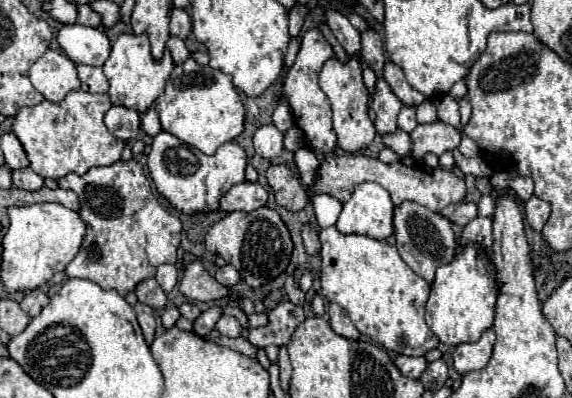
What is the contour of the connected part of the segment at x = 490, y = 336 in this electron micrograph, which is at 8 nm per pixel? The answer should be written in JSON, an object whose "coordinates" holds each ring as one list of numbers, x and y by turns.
{"coordinates":[[487,328,479,342,473,344,459,344,453,354,453,364,459,374,467,374,473,370,481,370,487,366,491,352,495,344,495,332,493,328]]}

